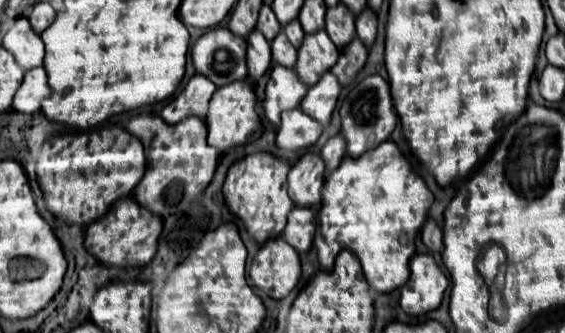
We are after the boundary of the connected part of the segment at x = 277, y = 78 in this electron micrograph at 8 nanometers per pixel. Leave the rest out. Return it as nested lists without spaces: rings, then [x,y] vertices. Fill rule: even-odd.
[[[274,66],[270,72],[270,80],[266,86],[266,100],[263,101],[263,110],[266,118],[280,126],[280,112],[298,108],[302,98],[306,96],[308,86],[296,76],[294,68]]]

